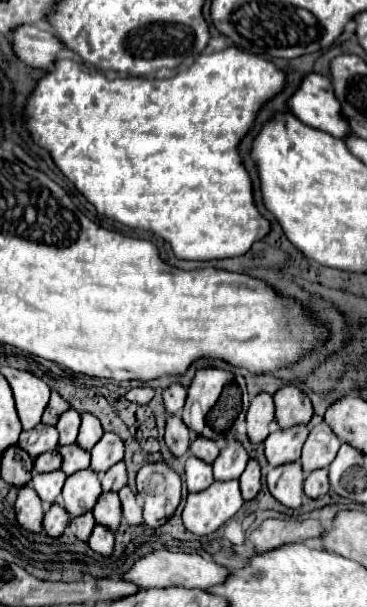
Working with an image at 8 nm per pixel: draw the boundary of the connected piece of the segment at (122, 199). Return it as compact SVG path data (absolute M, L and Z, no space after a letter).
M66 45L58 53L58 61L52 71L48 71L46 77L38 81L38 87L34 89L30 101L28 101L28 129L32 133L32 139L50 151L54 163L60 167L60 171L78 187L80 193L96 207L96 211L104 217L110 217L126 227L134 229L146 229L156 235L160 235L164 241L170 243L176 257L190 259L190 261L212 261L212 259L228 259L244 255L256 241L264 239L270 233L270 221L258 211L254 203L254 189L252 189L252 177L248 175L248 169L242 163L242 157L238 155L238 145L244 139L248 131L252 131L258 111L278 93L286 87L286 73L280 71L272 61L266 61L258 55L244 53L236 47L228 47L218 53L202 53L196 57L194 65L186 71L170 77L170 79L157 79L157 74L152 75L120 75L118 71L102 71L96 65L86 63L78 53L70 51Z

